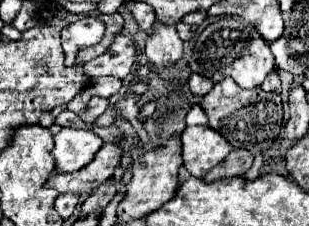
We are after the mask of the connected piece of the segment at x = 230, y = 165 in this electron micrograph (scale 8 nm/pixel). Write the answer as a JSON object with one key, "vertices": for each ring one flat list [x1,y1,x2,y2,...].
{"vertices":[[233,149,225,161,221,161,217,167,213,167,203,181,219,181,219,179,229,179,229,177,243,177,249,167,253,165,253,155,245,149]]}

